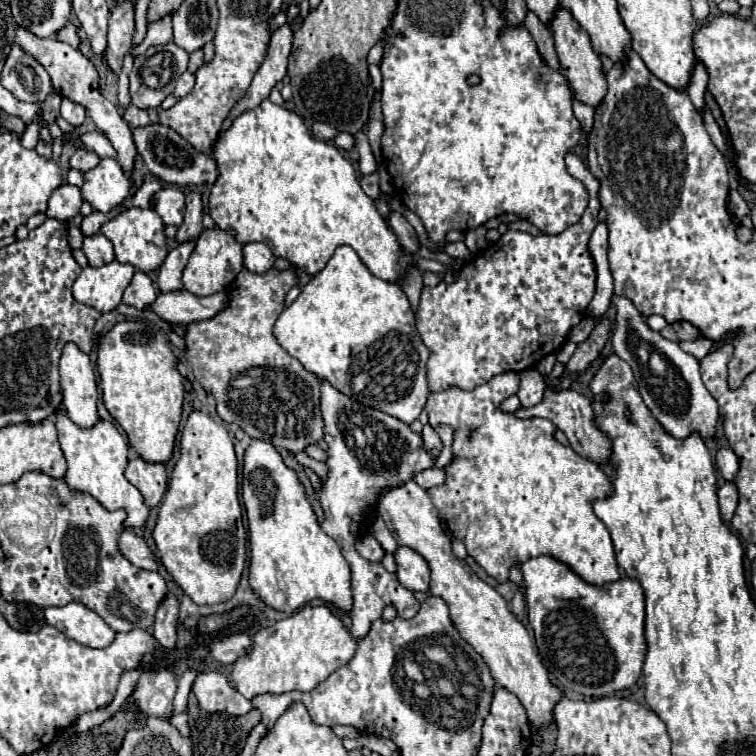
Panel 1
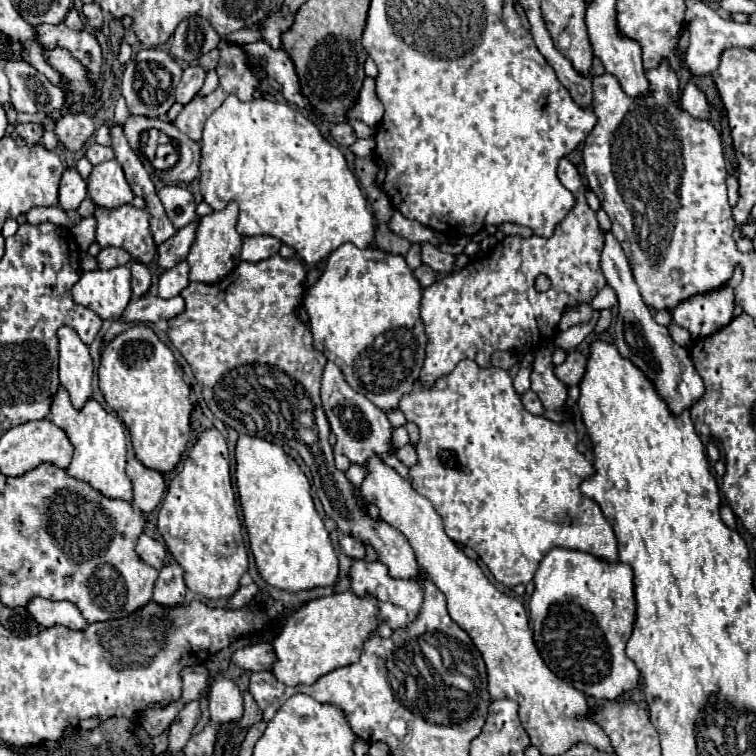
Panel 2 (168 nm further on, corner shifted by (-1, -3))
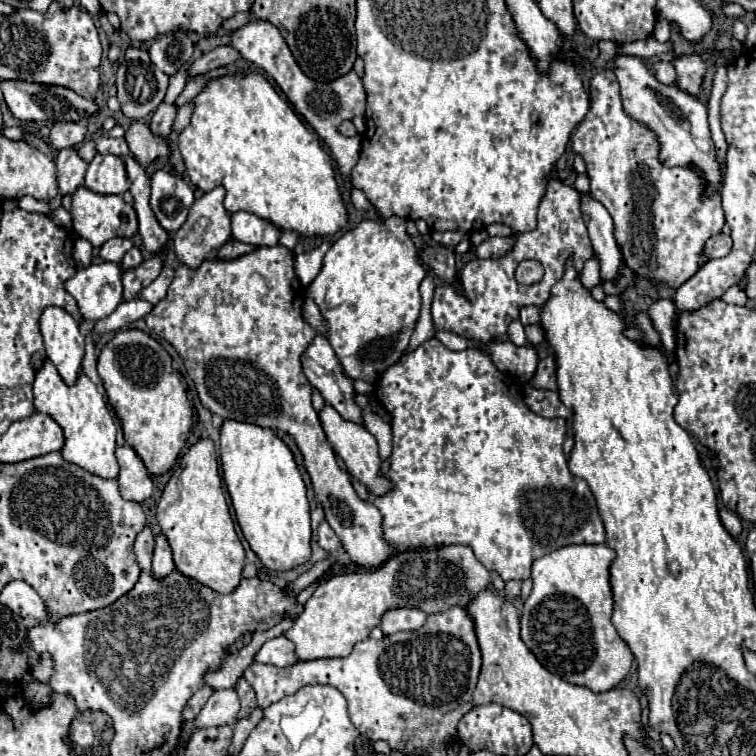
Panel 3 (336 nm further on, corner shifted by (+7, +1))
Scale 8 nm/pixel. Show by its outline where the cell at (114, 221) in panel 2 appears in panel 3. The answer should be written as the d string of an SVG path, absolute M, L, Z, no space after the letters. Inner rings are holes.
M86 186L76 188L76 192L72 194L72 228L74 232L88 240L92 246L100 248L106 240L114 238L114 236L126 236L132 238L138 232L138 218L136 218L136 210L124 202L122 196L116 194L96 194L92 190L88 190Z

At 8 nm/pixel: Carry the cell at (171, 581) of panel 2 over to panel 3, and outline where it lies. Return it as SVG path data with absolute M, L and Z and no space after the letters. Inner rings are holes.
M164 534L156 536L156 548L154 548L154 560L152 560L152 574L162 578L174 570L172 562L172 548Z

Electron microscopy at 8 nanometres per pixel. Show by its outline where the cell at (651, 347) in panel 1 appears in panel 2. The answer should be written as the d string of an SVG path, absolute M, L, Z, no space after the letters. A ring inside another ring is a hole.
M612 232L606 234L600 266L602 266L602 272L608 280L608 284L618 294L618 316L616 316L616 326L614 326L614 344L616 344L618 352L626 360L630 360L636 368L640 368L646 374L646 378L650 378L656 394L668 404L668 410L674 416L680 416L684 410L690 410L698 400L702 400L702 396L706 392L704 382L690 360L688 350L670 338L666 326L660 326L654 322L650 308L642 302L640 290L634 282L628 260L626 260L620 244L614 240Z

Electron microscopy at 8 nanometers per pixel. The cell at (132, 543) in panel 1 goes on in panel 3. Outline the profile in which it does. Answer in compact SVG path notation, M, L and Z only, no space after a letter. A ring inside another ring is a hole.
M146 526L138 536L136 536L136 542L134 542L134 554L136 554L136 560L138 560L138 566L146 572L150 572L152 568L152 552L154 552L154 534L152 530Z

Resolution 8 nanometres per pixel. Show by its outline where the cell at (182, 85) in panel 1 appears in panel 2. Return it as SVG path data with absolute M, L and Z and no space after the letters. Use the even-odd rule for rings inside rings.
M200 66L184 68L182 80L180 80L178 88L176 88L176 102L188 104L200 92L200 88L204 84L204 78L206 78L206 72Z

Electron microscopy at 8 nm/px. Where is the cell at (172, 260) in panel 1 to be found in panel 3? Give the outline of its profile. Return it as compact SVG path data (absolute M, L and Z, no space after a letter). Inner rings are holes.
M164 268L164 270L160 272L160 276L158 276L148 288L144 288L144 290L140 292L140 298L146 300L146 302L150 302L150 304L158 304L158 302L166 296L172 278L174 278L174 270L172 270L172 268Z

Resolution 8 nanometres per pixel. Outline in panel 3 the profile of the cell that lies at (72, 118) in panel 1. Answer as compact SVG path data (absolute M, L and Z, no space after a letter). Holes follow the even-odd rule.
M58 122L52 126L50 132L50 142L56 150L64 148L74 148L78 146L86 136L86 126L84 124L74 124L74 122Z

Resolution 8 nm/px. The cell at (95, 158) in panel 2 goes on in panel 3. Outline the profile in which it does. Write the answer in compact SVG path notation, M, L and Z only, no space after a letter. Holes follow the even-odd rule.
M100 136L96 140L96 148L98 148L100 154L116 154L116 156L130 154L128 144L126 144L124 138L106 138L106 136Z

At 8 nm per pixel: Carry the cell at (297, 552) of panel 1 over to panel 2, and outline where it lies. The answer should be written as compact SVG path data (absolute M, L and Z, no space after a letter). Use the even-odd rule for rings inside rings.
M240 436L236 444L236 484L250 550L262 580L292 594L334 586L340 570L338 556L324 520L314 508L310 482L300 466L280 446L254 436Z

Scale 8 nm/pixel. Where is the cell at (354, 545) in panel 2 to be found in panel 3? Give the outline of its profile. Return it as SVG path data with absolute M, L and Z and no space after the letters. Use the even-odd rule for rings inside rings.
M326 520L320 522L318 526L318 532L316 532L316 542L326 550L326 552L338 552L338 548L342 546L338 536L334 534L334 530L328 526Z

